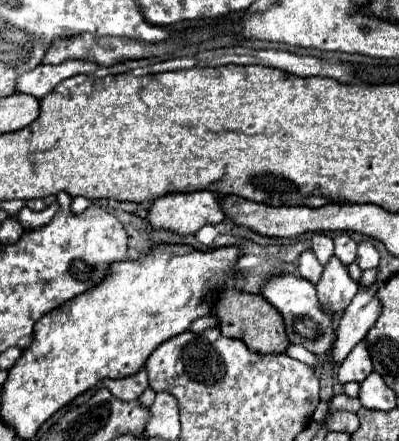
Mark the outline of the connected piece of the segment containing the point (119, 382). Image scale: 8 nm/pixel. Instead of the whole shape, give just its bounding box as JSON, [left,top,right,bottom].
[102,369,148,401]

